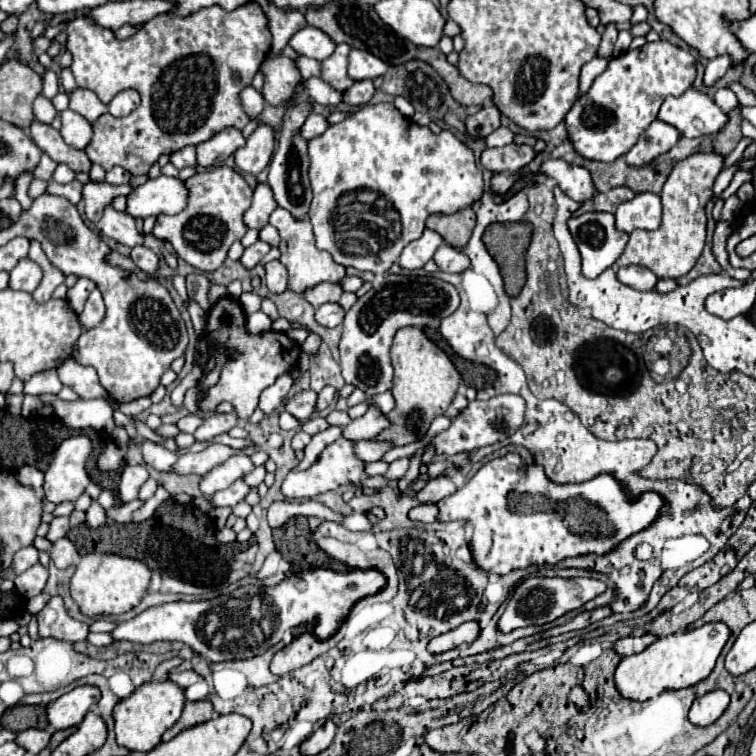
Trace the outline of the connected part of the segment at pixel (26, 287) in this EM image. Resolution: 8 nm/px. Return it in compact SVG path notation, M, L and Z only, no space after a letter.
M23 259L23 261L19 261L19 265L11 271L9 287L11 287L11 289L19 289L19 291L33 293L33 291L37 289L37 285L41 283L41 277L43 277L41 267L39 267L35 261L31 261L31 259Z

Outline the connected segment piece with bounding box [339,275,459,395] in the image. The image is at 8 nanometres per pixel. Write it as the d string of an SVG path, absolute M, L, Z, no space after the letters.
M387 275L381 291L369 291L351 307L343 321L341 337L341 369L343 379L363 389L367 395L377 395L391 389L393 367L389 347L393 335L401 327L439 327L441 319L449 317L459 307L459 293L453 285L431 275Z

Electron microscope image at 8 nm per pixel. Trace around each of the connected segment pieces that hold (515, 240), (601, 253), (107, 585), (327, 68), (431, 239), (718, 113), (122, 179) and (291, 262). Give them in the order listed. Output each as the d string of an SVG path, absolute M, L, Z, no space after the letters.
M511 223L511 225L491 225L483 243L489 255L501 269L505 293L515 297L525 285L525 251L531 241L533 227L529 223Z
M583 213L569 219L569 231L583 259L583 275L593 279L623 253L629 235L615 227L613 213Z
M89 553L81 557L75 569L75 575L71 579L71 597L77 601L85 617L119 615L139 605L141 597L147 593L149 581L149 567L137 559L125 559L111 553Z
M337 45L333 55L321 61L321 79L325 83L329 83L335 91L345 93L355 81L351 81L351 77L347 75L347 55L349 55L351 47L349 45Z
M425 229L423 235L417 241L411 241L399 257L399 265L405 271L413 271L413 269L421 269L439 249L439 245L443 243L443 237L431 229Z
M689 89L683 97L667 97L667 101L663 101L659 121L673 125L683 137L697 139L725 129L729 117L711 101L709 95Z
M113 167L105 175L105 181L113 183L113 185L127 185L129 179L131 179L131 173L127 173L123 167Z
M277 207L273 213L271 213L271 219L269 223L279 231L281 235L281 243L279 243L279 251L281 251L281 257L279 261L287 267L289 271L289 289L303 295L307 289L313 289L317 287L319 283L323 281L329 281L329 283L339 283L343 277L345 277L345 267L335 263L333 257L327 253L327 251L321 251L315 244L315 235L313 235L313 229L309 219L303 219L303 221L297 221L291 213L287 213L285 209Z

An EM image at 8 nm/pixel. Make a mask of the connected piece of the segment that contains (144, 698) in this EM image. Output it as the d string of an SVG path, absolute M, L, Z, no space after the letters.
M147 681L141 687L137 687L127 699L121 699L113 709L113 721L115 721L115 737L117 743L127 747L129 751L151 751L155 745L161 743L161 735L175 725L175 721L181 717L185 705L185 695L179 685L173 681Z

